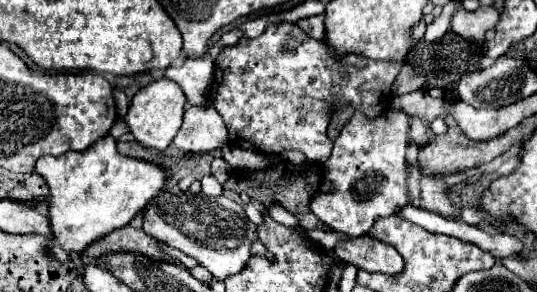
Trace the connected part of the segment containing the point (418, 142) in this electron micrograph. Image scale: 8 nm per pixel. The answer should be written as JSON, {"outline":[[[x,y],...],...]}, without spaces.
{"outline":[[[412,117],[408,135],[410,135],[412,143],[418,147],[418,151],[420,151],[424,145],[428,145],[428,143],[434,139],[434,135],[432,135],[432,129],[430,129],[430,123],[422,121],[420,117]]]}

